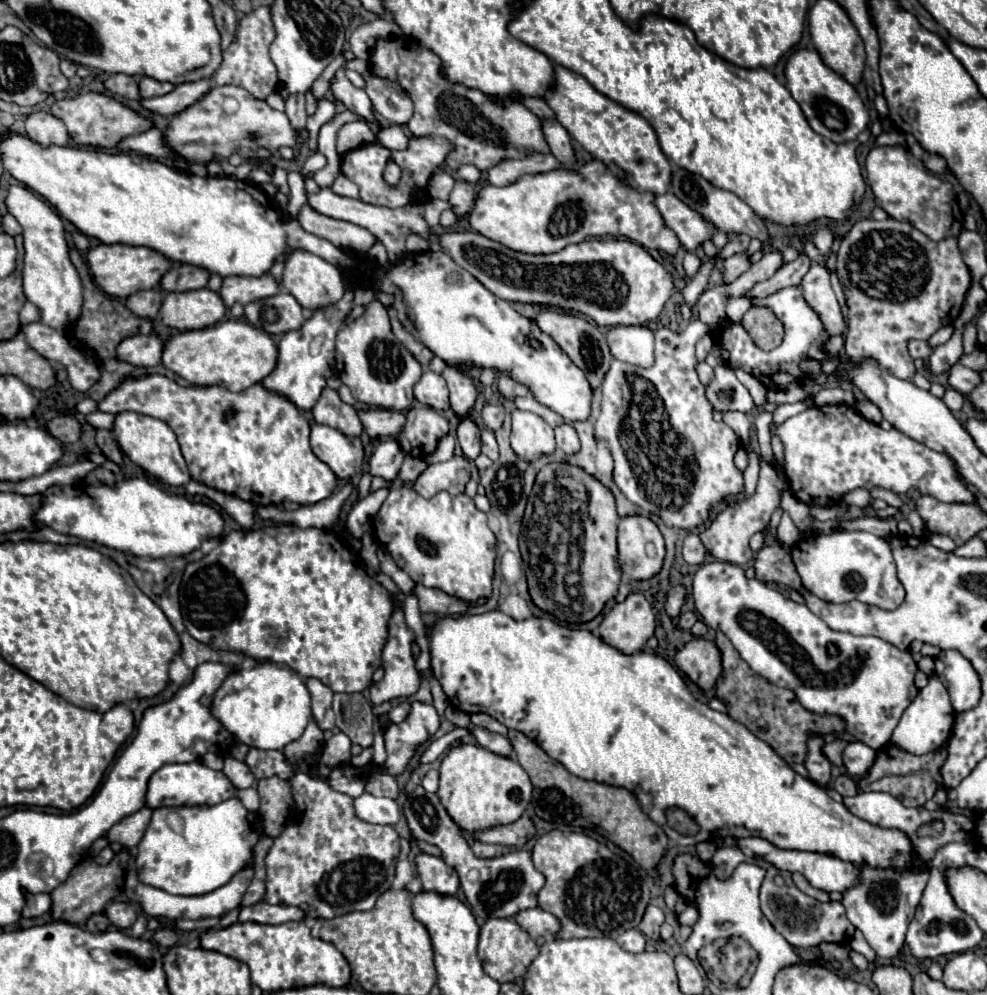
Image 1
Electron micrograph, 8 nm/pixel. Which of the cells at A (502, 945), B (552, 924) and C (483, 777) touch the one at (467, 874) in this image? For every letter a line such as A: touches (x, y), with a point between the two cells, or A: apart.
A: touches (497, 917)
B: touches (523, 910)
C: touches (449, 815)

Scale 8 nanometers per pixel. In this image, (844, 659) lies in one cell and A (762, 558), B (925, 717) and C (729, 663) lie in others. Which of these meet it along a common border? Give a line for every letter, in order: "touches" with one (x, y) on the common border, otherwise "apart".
A: touches (764, 581)
B: touches (901, 715)
C: touches (775, 683)

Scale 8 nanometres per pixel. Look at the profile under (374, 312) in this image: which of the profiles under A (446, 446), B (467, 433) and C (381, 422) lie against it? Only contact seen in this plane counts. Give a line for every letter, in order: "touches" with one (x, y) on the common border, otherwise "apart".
A: apart
B: apart
C: touches (388, 409)

